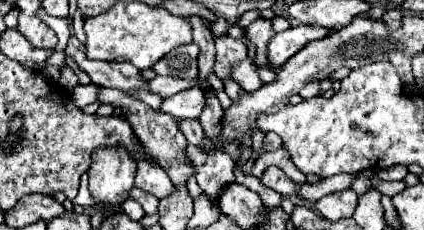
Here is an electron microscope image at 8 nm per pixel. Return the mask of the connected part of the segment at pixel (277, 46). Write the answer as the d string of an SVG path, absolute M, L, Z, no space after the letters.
M295 25L287 31L275 33L275 37L271 37L269 45L267 45L267 61L269 61L269 65L279 67L293 53L297 53L301 47L305 47L309 41L321 39L329 33L331 33L329 29L321 29L319 25Z

